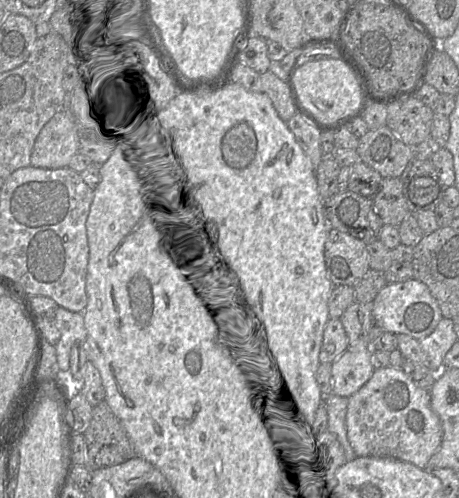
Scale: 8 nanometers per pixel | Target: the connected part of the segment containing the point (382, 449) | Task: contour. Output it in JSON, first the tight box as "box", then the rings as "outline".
{"box":[346,368,442,468],"outline":[[[402,368],[375,369],[371,378],[348,397],[346,428],[358,456],[387,454],[427,468],[442,441],[440,419],[432,410],[430,391],[420,388]]]}

